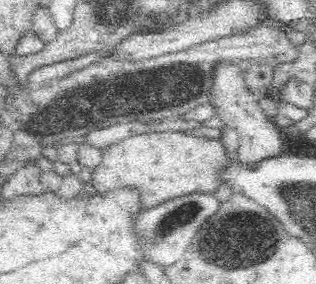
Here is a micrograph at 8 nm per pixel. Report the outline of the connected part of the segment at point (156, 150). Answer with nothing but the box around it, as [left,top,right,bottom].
[92,132,232,207]

